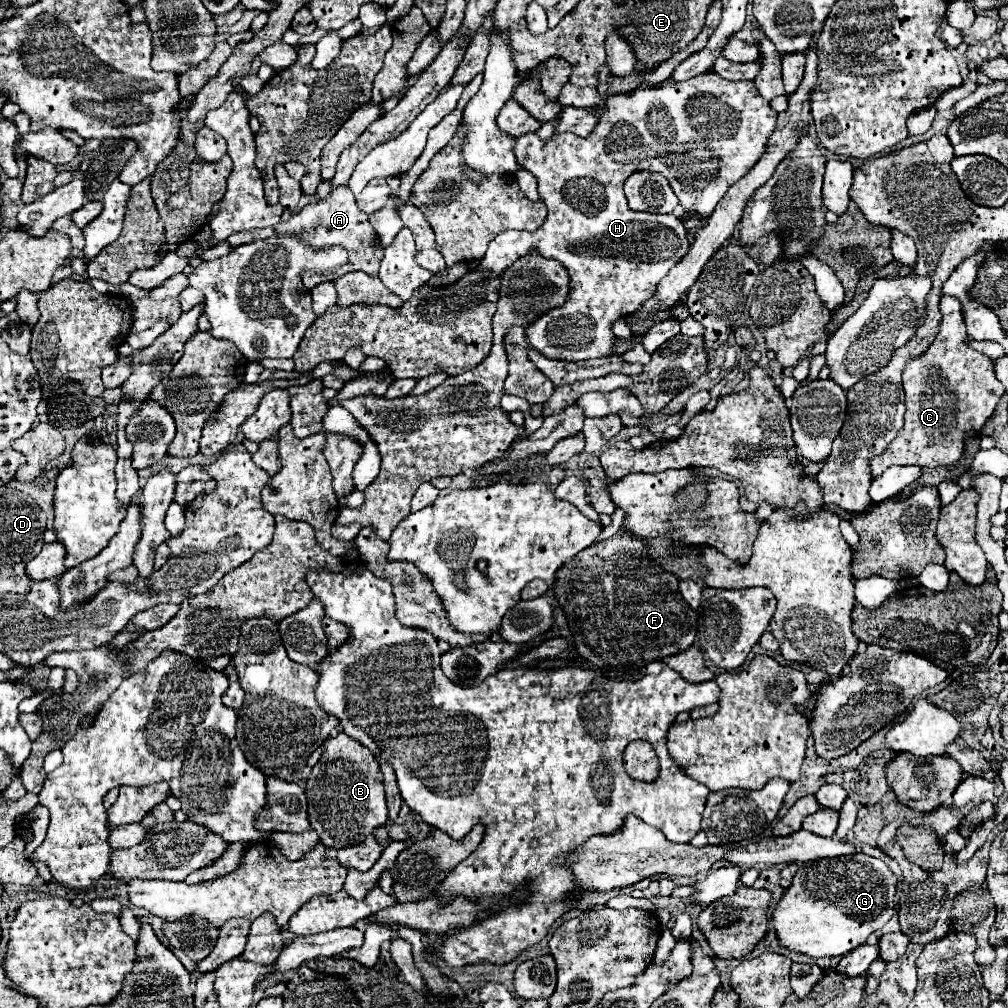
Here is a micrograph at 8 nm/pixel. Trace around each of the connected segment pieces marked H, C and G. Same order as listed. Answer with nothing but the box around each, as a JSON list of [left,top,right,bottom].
[[478,71,778,361],[870,296,1004,475],[772,853,896,959]]

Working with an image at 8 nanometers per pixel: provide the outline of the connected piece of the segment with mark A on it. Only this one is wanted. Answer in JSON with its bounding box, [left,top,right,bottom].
[226,185,384,289]

